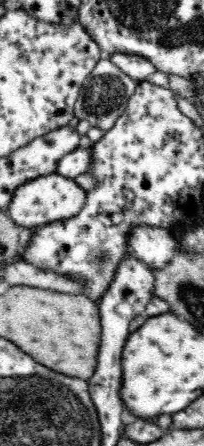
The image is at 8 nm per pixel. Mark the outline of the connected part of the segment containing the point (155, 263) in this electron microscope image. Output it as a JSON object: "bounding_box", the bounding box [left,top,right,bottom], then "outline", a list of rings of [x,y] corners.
{"bounding_box":[129,226,180,272],"outline":[[[137,226],[131,229],[129,247],[139,261],[155,272],[163,269],[175,257],[180,242],[169,229]]]}

